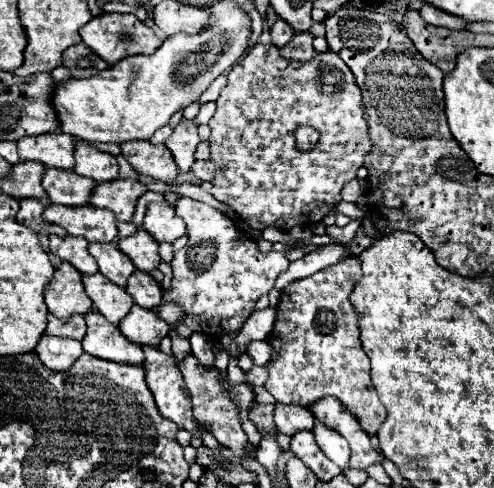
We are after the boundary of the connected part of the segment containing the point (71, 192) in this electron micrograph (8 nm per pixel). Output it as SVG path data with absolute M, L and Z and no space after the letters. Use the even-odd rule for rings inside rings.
M46 169L42 179L42 187L46 189L50 201L70 207L86 205L94 191L94 185L96 183L92 179L64 169Z

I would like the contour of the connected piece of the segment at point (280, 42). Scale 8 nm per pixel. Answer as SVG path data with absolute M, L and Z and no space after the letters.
M278 19L274 25L272 25L272 29L270 29L270 37L272 37L272 43L276 45L276 47L284 47L290 39L292 39L292 35L294 35L294 31L288 27L288 23L284 23L282 19Z

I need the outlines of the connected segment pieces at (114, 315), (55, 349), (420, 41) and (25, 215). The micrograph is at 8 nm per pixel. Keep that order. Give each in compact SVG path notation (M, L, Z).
M102 273L84 275L82 281L88 297L94 303L94 309L100 311L110 323L118 325L130 313L134 305L132 297L128 297L122 287L112 285L112 281L108 281Z
M44 335L36 345L36 355L52 371L66 371L82 355L82 343Z
M408 9L404 13L404 21L402 21L406 35L412 39L414 47L422 53L422 57L426 57L430 63L434 63L436 67L440 67L444 73L454 69L456 57L478 45L478 37L466 29L462 31L452 31L452 29L444 29L444 27L434 27L428 25L418 11Z
M22 199L20 201L20 211L18 211L18 221L20 223L28 223L32 221L36 215L42 215L46 203L38 201L38 199Z

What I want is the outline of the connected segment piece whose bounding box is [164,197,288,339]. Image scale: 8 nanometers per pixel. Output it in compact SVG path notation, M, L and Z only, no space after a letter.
M180 197L176 213L188 225L188 243L174 253L172 289L164 295L164 301L182 305L188 315L178 327L180 337L202 331L208 339L220 339L224 331L238 331L254 313L256 299L274 289L278 275L288 269L285 252L262 253L256 241L244 235L228 215L206 203Z

